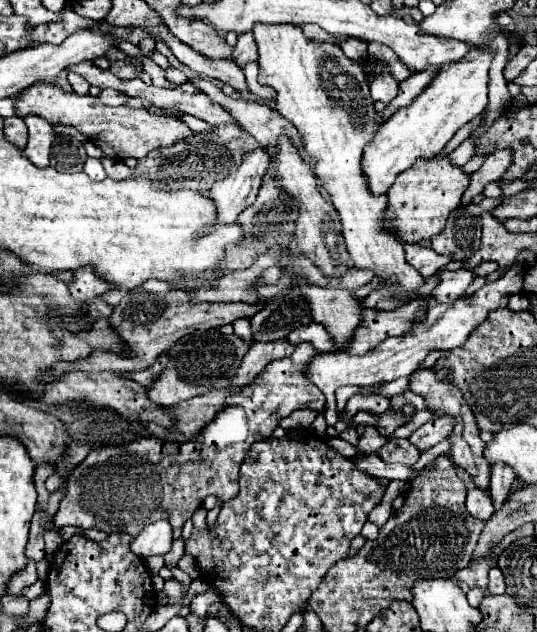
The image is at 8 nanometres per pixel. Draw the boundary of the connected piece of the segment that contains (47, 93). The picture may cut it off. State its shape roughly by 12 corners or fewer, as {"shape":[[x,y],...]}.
{"shape":[[47,82],[29,86],[17,116],[75,126],[115,162],[191,136],[147,110],[105,106]]}

